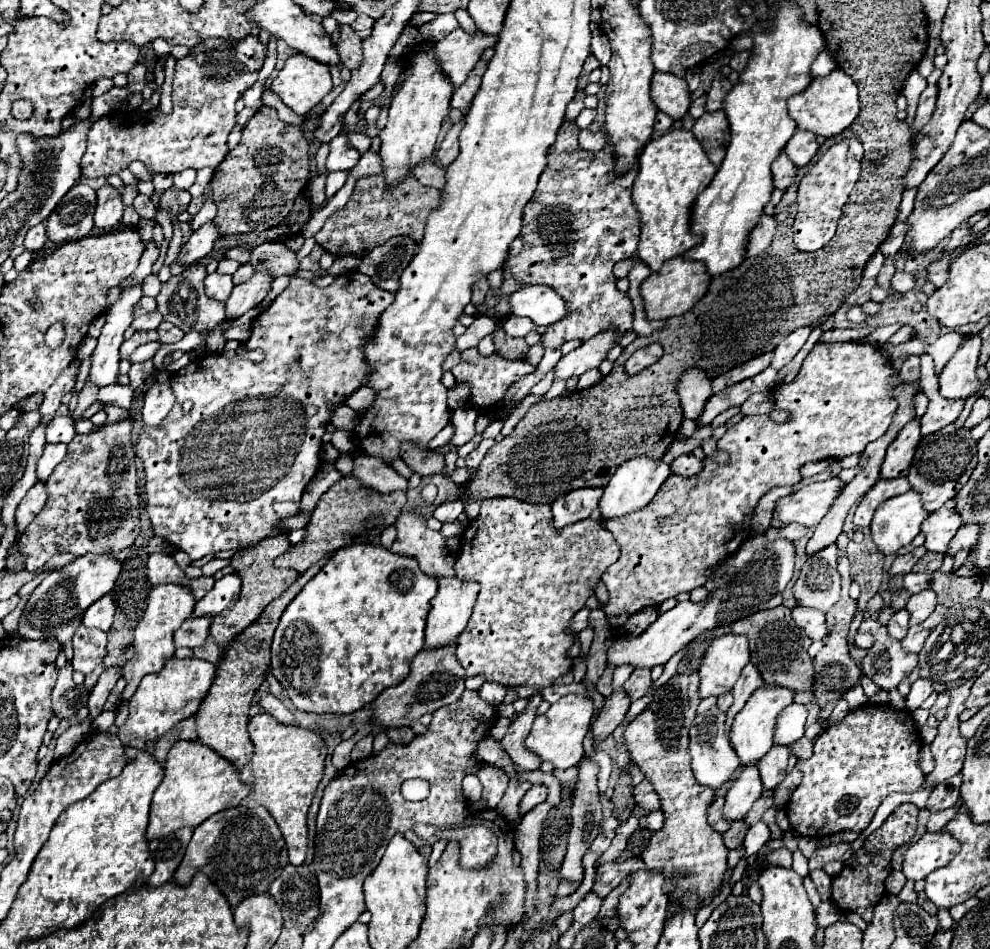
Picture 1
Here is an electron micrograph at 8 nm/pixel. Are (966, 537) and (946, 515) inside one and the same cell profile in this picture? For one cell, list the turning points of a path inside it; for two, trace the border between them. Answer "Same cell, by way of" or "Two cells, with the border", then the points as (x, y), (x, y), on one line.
Two cells, with the border (945, 554), (948, 550), (950, 541), (954, 538), (954, 535), (956, 535), (958, 529), (963, 524)

